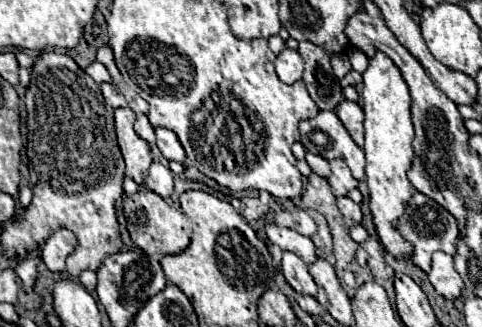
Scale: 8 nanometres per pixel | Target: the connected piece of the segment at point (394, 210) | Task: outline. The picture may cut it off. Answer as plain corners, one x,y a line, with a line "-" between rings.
375,52
373,58
369,58
369,66
363,72
363,112
365,112
365,174
367,174
367,184
369,184
369,194
371,194
371,212
373,212
373,222
375,230
381,238
381,244
387,248
389,254
395,258
405,258
409,260
409,254
413,246
401,238
401,234
395,230
395,222
405,210
405,204
411,198
411,182
407,180
407,170
413,160
413,124
411,124
411,96
409,88
395,66
395,62
383,54

